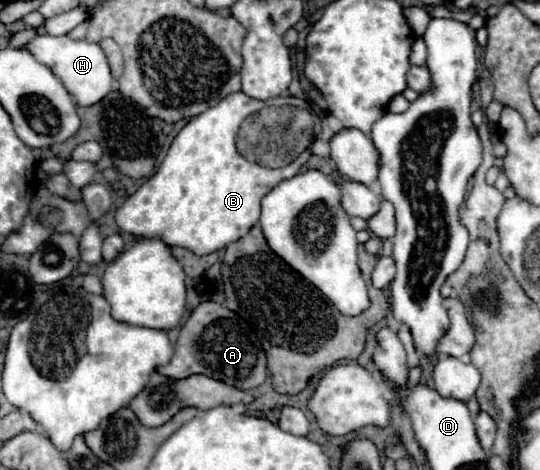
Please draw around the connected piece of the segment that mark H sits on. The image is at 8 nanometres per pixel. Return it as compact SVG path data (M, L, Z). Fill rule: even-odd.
M39 35L35 37L27 49L31 51L31 55L45 63L65 85L65 89L71 93L71 97L75 99L77 105L81 107L89 107L99 103L109 91L111 91L111 71L109 71L109 63L107 57L103 53L103 49L97 43L89 43L89 41L75 41L69 39L67 35L61 37L53 37L53 35Z

